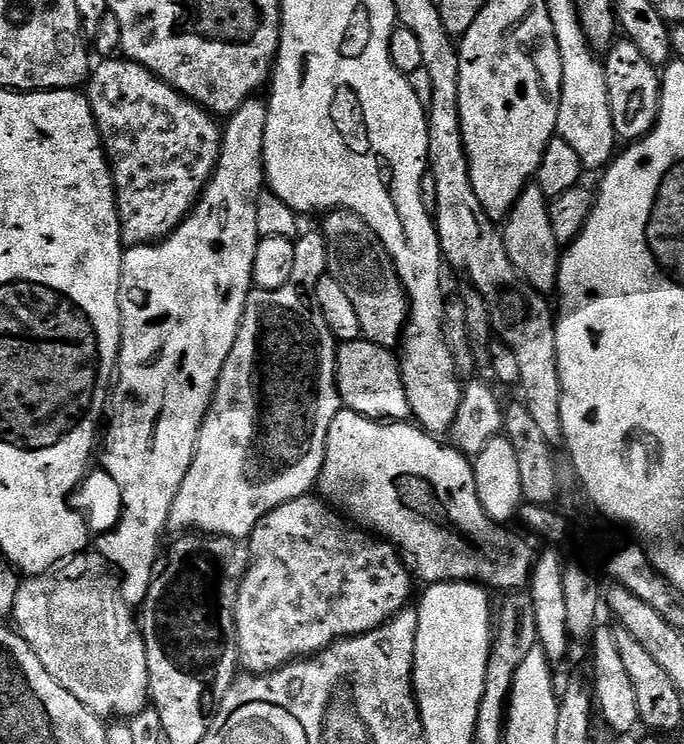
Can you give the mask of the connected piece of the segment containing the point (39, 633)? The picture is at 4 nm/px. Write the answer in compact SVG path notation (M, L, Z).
M85 550L39 576L28 576L16 590L11 619L16 620L15 631L38 654L38 662L46 666L46 674L70 690L82 706L101 718L131 718L150 704L146 648L137 621L124 609L125 601L108 572L107 561L95 551Z

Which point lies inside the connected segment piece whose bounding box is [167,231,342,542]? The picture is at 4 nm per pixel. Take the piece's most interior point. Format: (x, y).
(262, 444)

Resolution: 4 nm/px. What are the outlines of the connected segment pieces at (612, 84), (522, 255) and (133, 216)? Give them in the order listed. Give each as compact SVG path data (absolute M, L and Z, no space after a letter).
M626 38L617 39L612 47L607 49L603 65L608 83L610 114L614 118L617 137L624 142L641 140L655 128L656 119L660 117L662 76L657 65L642 58L642 50L638 50L638 46L634 46L634 42Z
M530 182L522 190L502 224L506 254L516 267L516 273L534 290L545 294L557 291L562 255L562 245L554 238L554 226L550 226L549 207L549 197L545 196L539 184Z
M104 58L99 63L97 68L95 65L91 69L86 81L86 95L108 156L108 167L112 170L120 239L128 246L154 244L172 233L200 199L220 157L222 128L212 113L186 99L141 64L123 58Z

